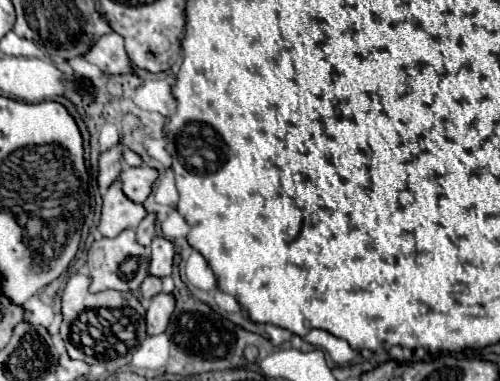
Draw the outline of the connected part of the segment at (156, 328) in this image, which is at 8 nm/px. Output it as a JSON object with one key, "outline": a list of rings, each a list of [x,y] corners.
{"outline":[[[160,292],[156,298],[152,298],[152,304],[148,306],[148,314],[146,314],[148,334],[160,334],[166,330],[174,306],[176,306],[176,300],[172,294]]]}

